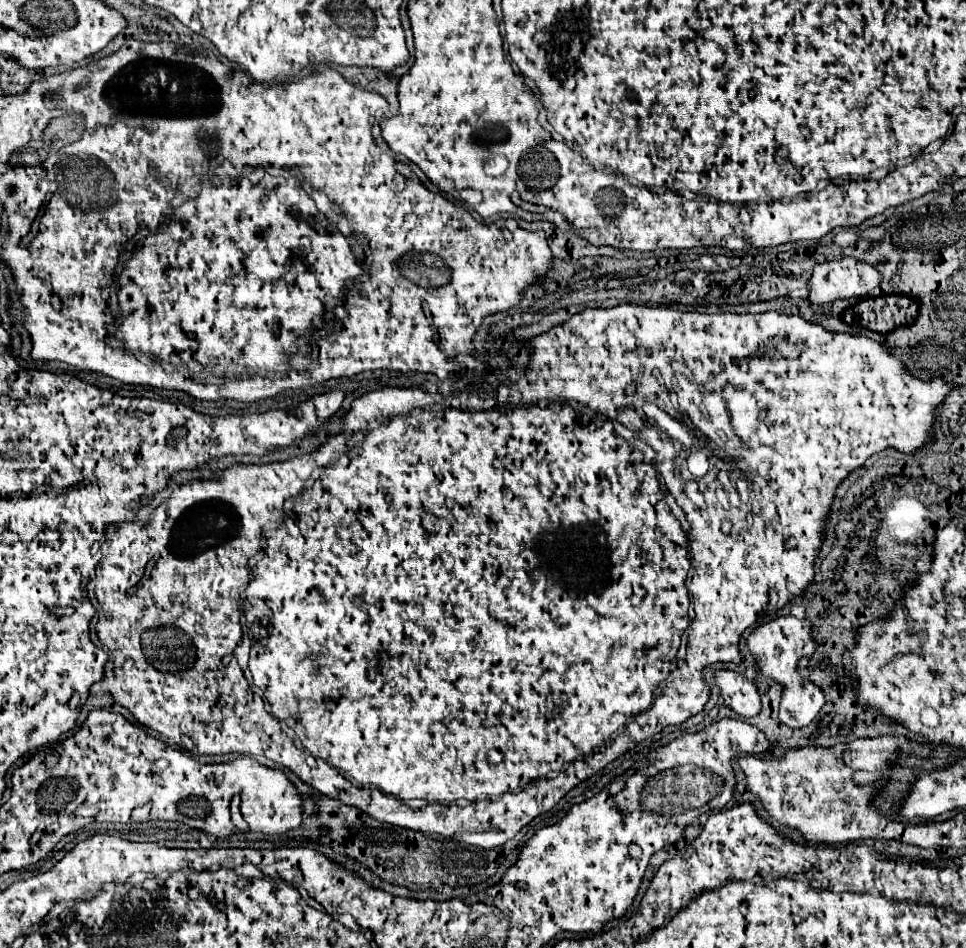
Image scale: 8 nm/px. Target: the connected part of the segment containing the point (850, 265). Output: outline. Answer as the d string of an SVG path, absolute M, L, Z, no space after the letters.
M844 257L814 267L808 279L808 303L824 305L836 299L866 297L880 283L880 273L868 263Z

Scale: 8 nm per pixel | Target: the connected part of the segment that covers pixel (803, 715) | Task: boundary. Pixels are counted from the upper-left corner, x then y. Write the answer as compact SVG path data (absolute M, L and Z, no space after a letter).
M792 615L778 617L770 623L758 625L748 635L746 645L756 659L756 671L762 673L764 677L770 677L770 679L782 683L782 687L784 687L779 706L780 721L786 723L788 727L808 725L824 705L824 695L822 695L820 687L816 687L812 681L804 679L798 673L798 661L816 651L816 643L812 639L812 625L808 621L796 619Z

